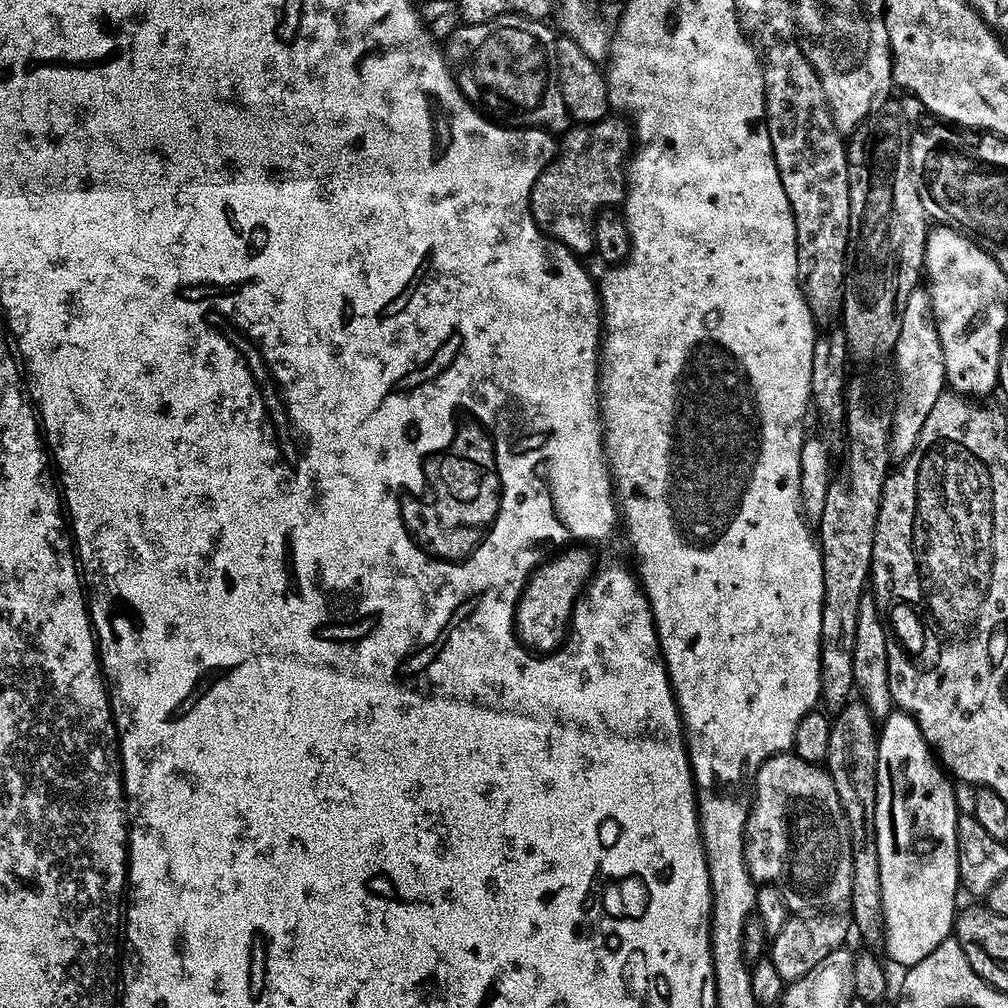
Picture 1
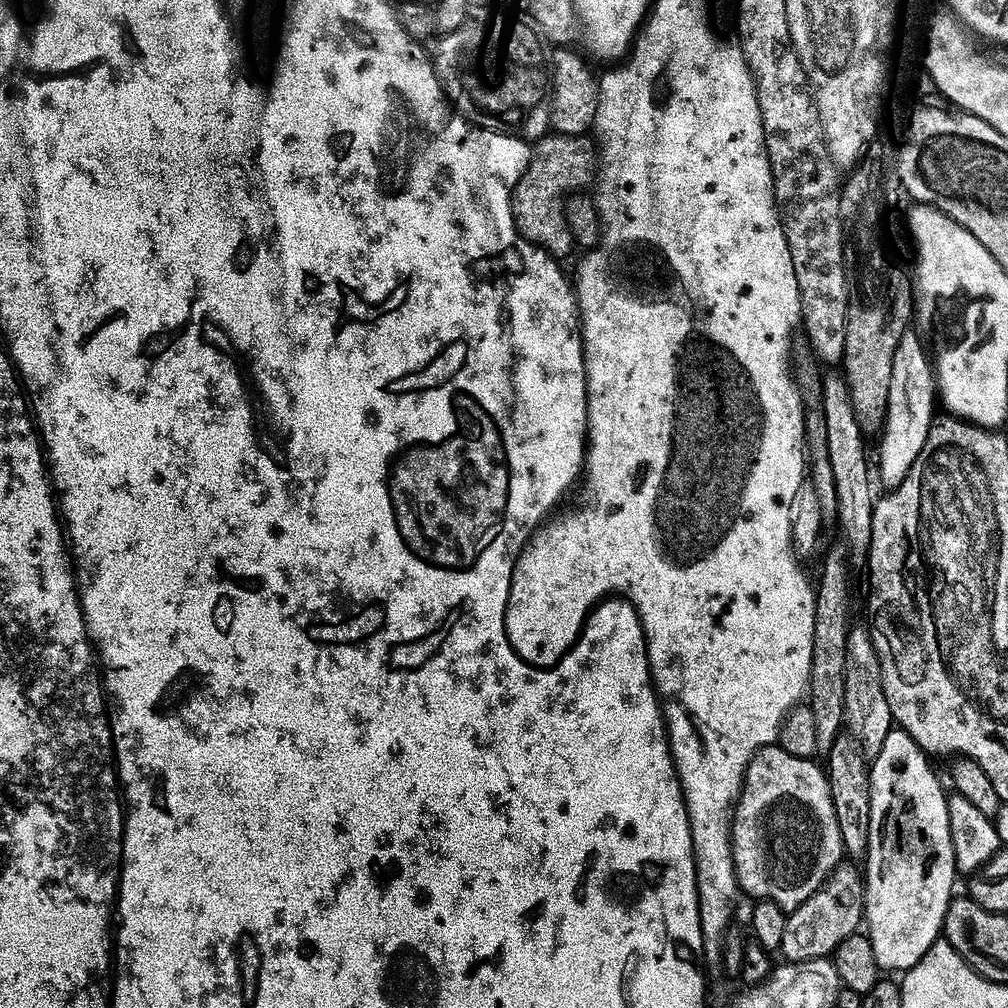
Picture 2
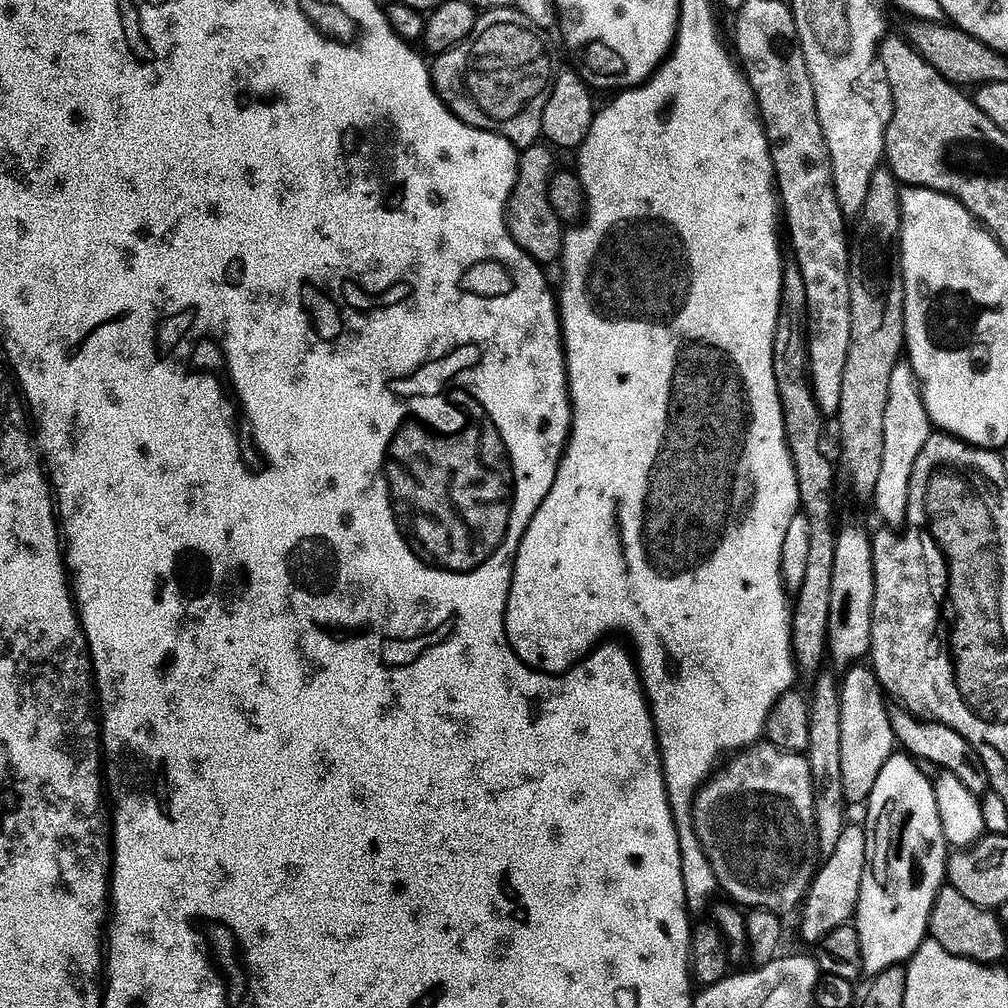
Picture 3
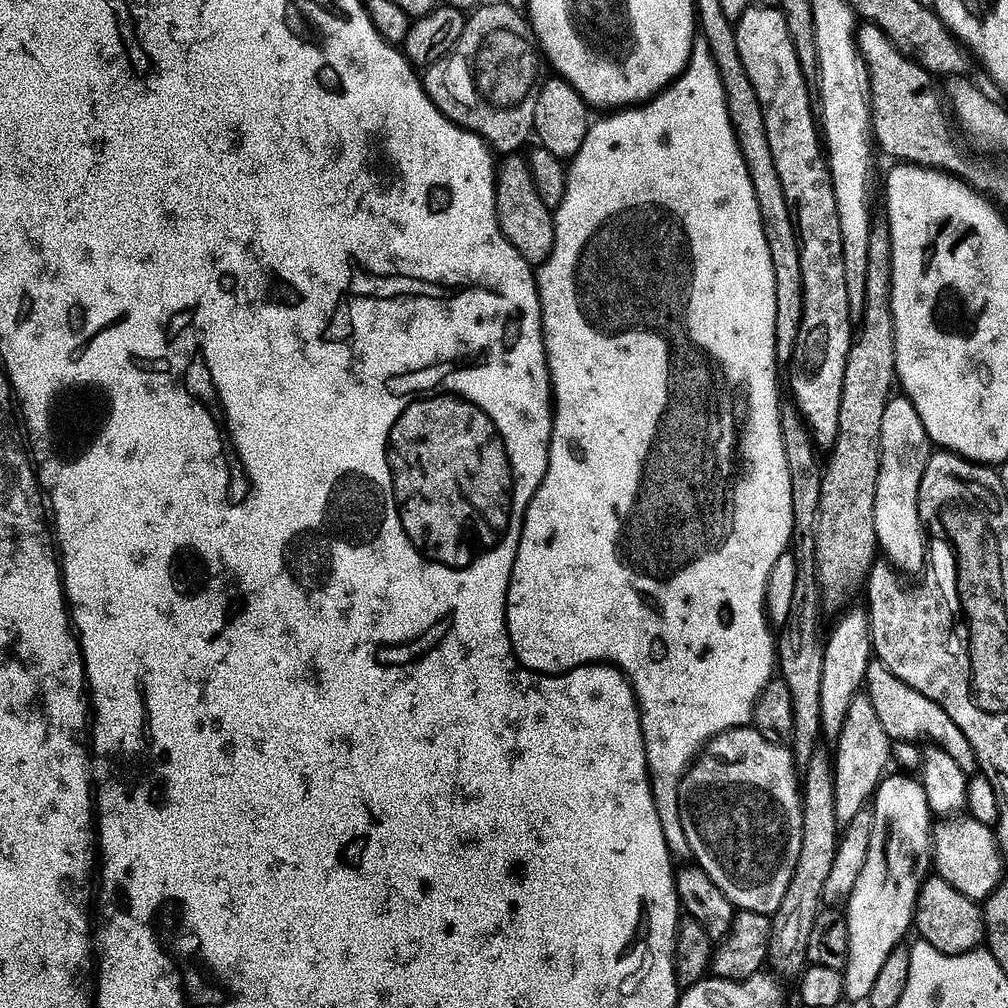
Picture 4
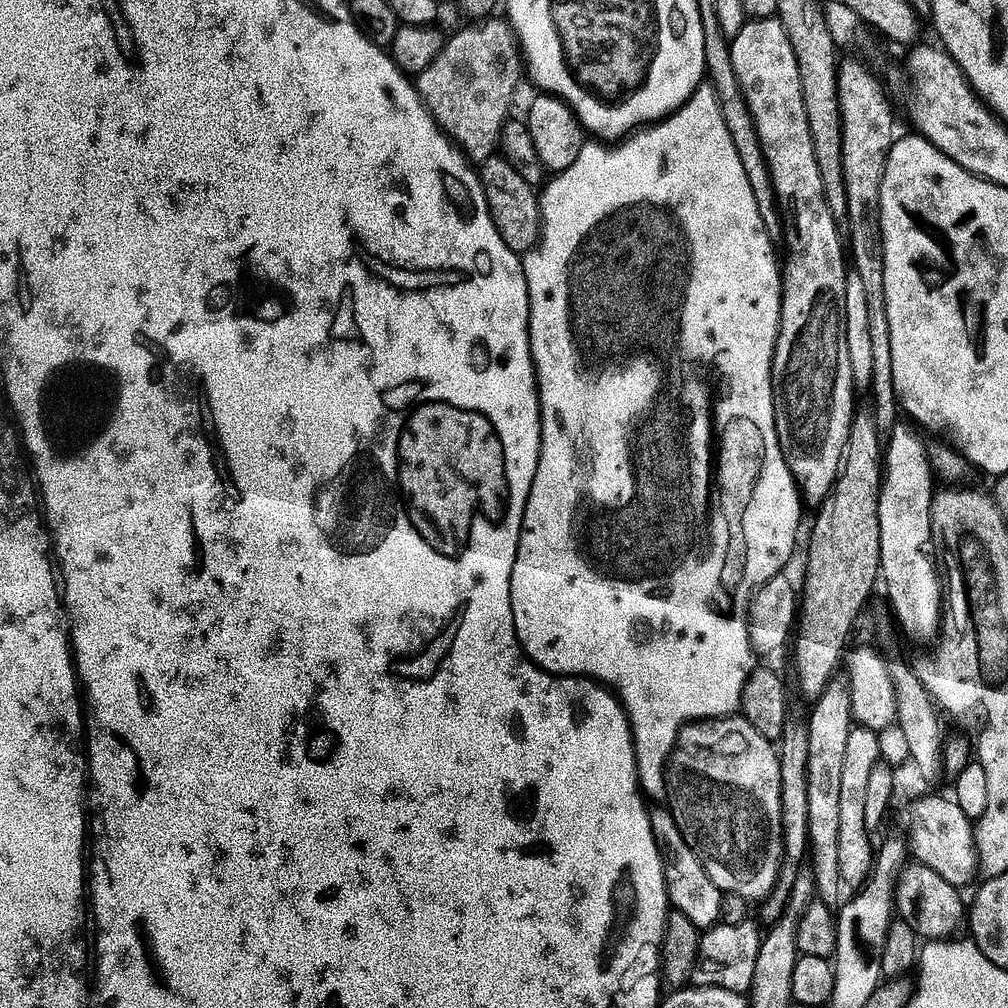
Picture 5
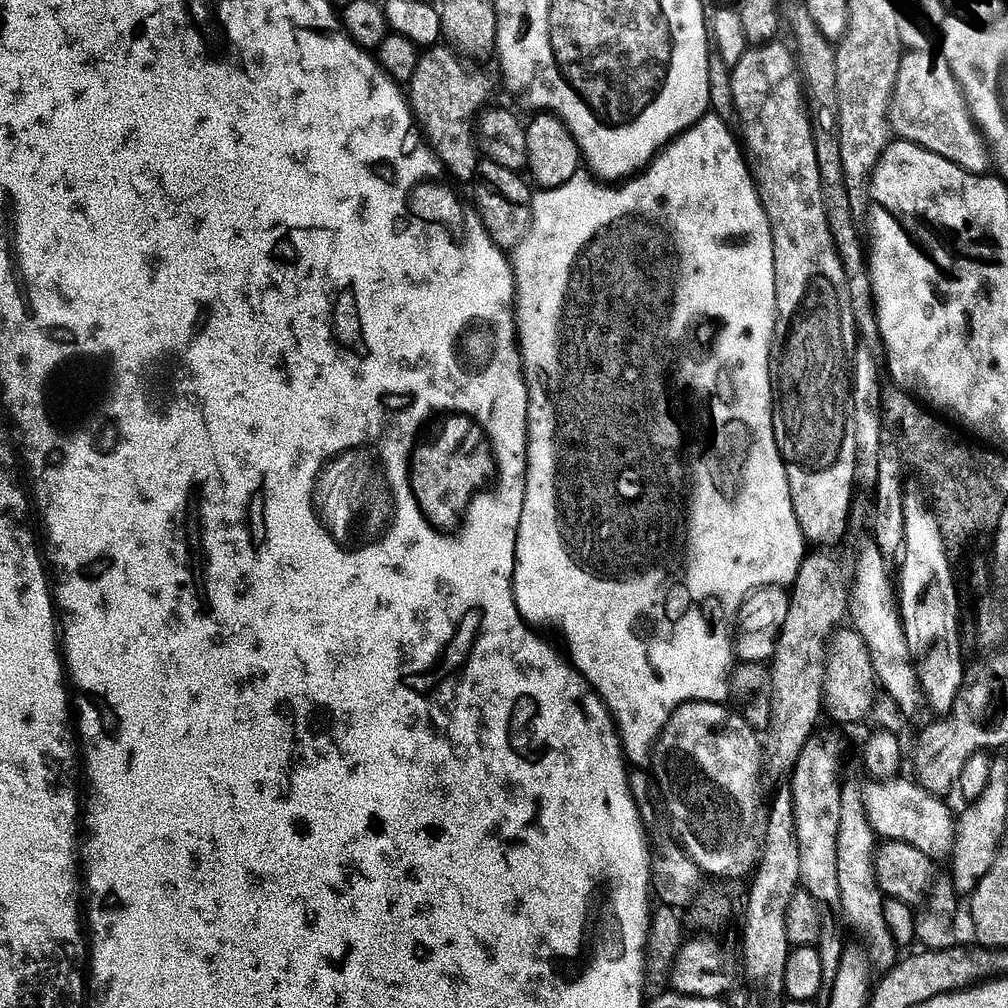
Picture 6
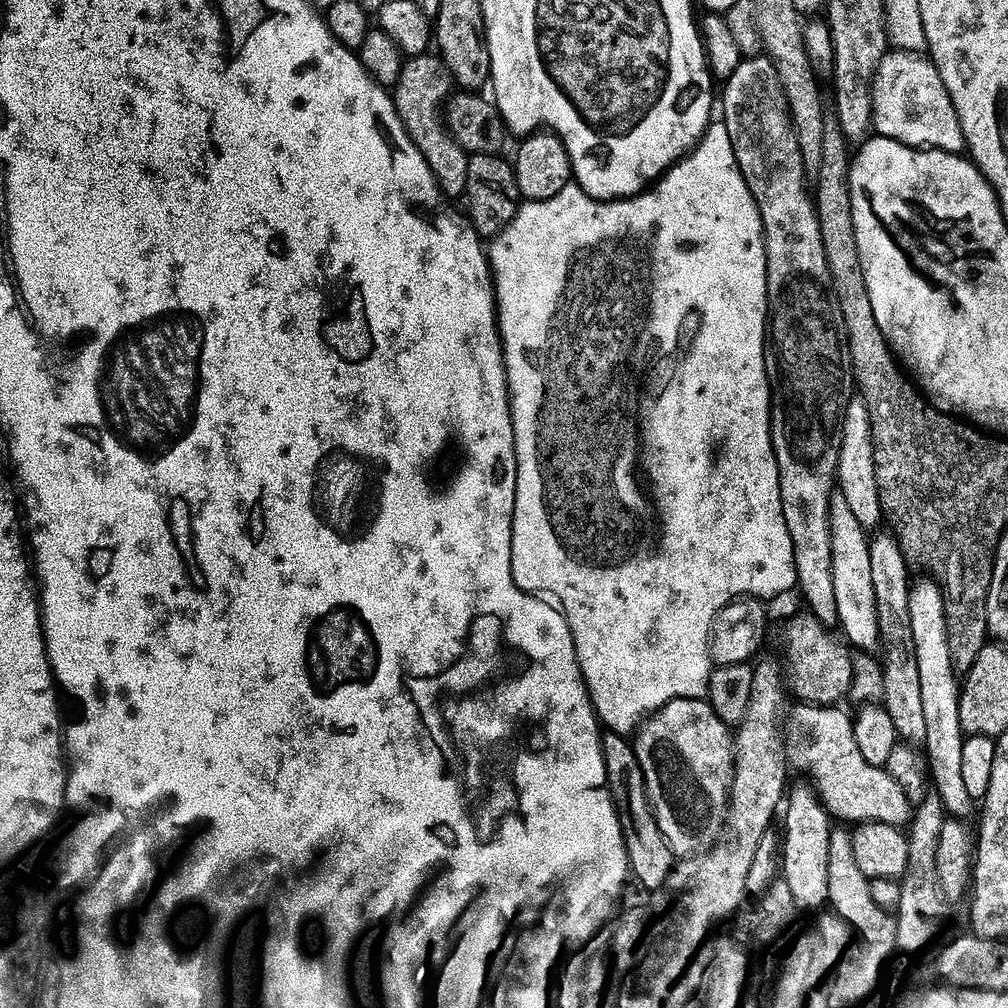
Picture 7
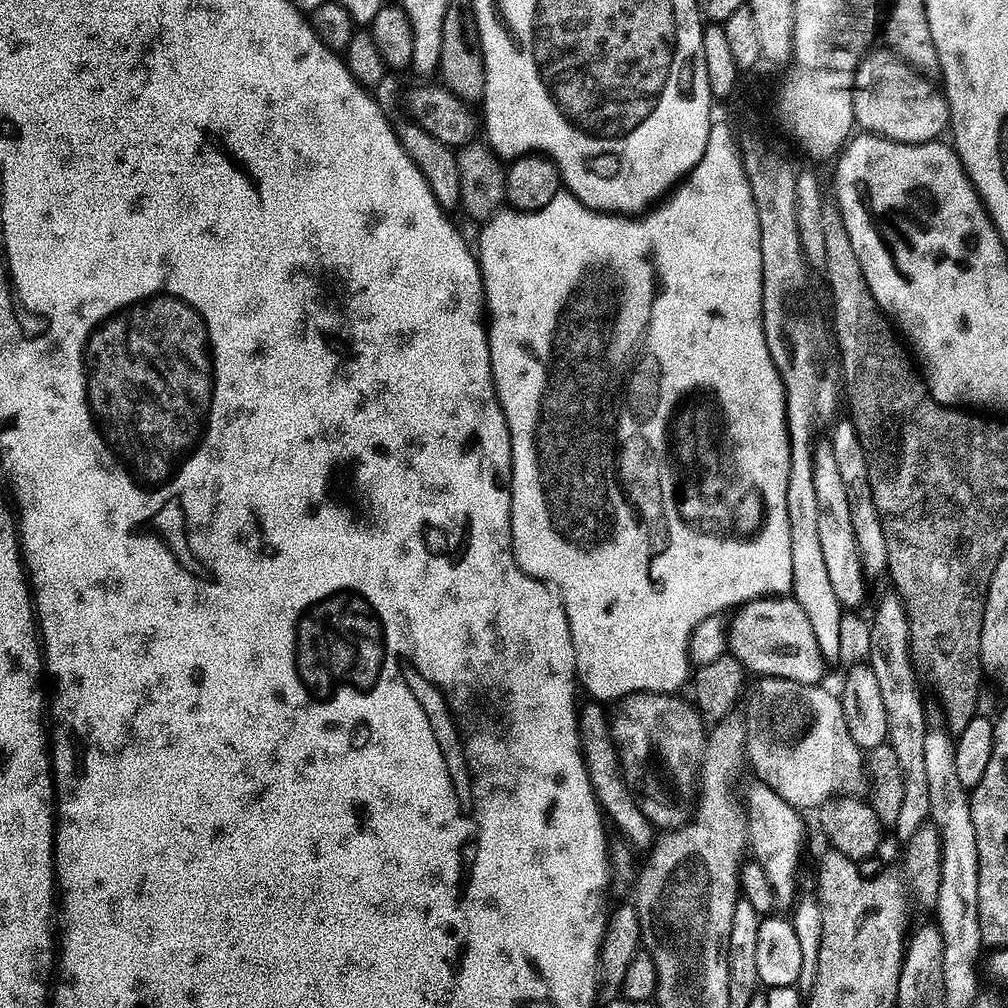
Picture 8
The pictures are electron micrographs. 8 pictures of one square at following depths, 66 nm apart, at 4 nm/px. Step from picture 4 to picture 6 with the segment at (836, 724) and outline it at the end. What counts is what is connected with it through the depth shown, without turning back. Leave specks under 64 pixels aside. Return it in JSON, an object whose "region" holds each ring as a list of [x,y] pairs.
{"region":[[[822,732],[815,733],[803,747],[802,754],[790,774],[790,787],[795,806],[798,831],[799,872],[801,887],[811,894],[821,916],[842,914],[838,885],[838,828],[841,825],[842,780],[839,780],[840,748],[837,740]]]}

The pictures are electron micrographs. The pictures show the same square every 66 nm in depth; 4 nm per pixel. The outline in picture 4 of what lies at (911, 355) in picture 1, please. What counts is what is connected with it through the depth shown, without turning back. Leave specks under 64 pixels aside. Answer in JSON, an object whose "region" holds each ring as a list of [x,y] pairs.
{"region":[[[900,394],[889,400],[886,415],[882,418],[882,466],[878,474],[878,494],[874,498],[874,526],[879,551],[888,555],[885,556],[887,563],[901,574],[923,573],[926,568],[926,525],[920,517],[920,491],[933,451],[934,445],[926,434],[926,426],[922,426],[922,418],[918,418],[918,410],[914,410],[908,397]]]}

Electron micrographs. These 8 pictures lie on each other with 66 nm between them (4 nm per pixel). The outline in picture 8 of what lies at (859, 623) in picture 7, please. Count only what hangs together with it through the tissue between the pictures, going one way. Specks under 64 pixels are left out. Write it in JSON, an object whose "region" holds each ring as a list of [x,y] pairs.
{"region":[[[824,438],[815,445],[813,456],[816,462],[814,488],[818,494],[818,538],[822,538],[822,555],[826,557],[826,570],[845,609],[856,610],[864,600],[864,563],[860,561],[860,547],[854,534],[854,518],[850,518],[850,498],[846,498],[846,482],[842,482],[842,469],[834,458],[831,439]]]}

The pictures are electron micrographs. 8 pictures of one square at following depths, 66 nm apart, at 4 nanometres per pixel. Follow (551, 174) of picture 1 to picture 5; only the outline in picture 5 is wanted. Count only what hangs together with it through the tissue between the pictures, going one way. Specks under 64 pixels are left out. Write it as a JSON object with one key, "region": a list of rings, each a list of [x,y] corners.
{"region":[[[497,154],[491,156],[486,163],[479,165],[480,181],[484,186],[486,202],[490,206],[490,214],[498,234],[502,234],[502,242],[510,246],[510,250],[521,254],[527,254],[532,251],[540,242],[540,196],[537,189],[526,182],[525,178],[519,174],[510,161],[506,160],[503,155]]]}

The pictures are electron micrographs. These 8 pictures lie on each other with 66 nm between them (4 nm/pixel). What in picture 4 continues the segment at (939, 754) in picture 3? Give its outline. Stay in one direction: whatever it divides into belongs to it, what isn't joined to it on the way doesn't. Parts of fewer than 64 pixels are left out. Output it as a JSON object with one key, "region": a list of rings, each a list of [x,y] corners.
{"region":[[[879,662],[870,664],[866,695],[874,702],[874,710],[878,710],[882,730],[886,730],[886,734],[894,742],[903,741],[906,744],[915,744],[923,742],[922,740],[932,740],[928,742],[938,746],[946,754],[950,754],[950,758],[958,762],[958,766],[969,778],[980,772],[980,763],[976,761],[974,746],[970,746],[970,738],[966,738],[966,734],[958,730],[958,722],[954,722],[954,718],[950,718],[950,714],[946,714],[942,706],[918,694],[909,684],[902,682],[894,674],[890,674],[885,664]]]}

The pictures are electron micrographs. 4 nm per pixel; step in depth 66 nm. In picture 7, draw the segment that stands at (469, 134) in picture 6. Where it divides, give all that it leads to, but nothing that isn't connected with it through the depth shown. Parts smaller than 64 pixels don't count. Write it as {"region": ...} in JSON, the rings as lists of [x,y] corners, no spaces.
{"region":[[[425,54],[405,59],[404,69],[394,85],[396,109],[418,150],[422,150],[422,158],[430,166],[438,186],[445,196],[463,197],[468,190],[468,171],[470,156],[455,141],[445,124],[443,108],[454,92],[454,81],[448,73],[444,61],[436,54]]]}

